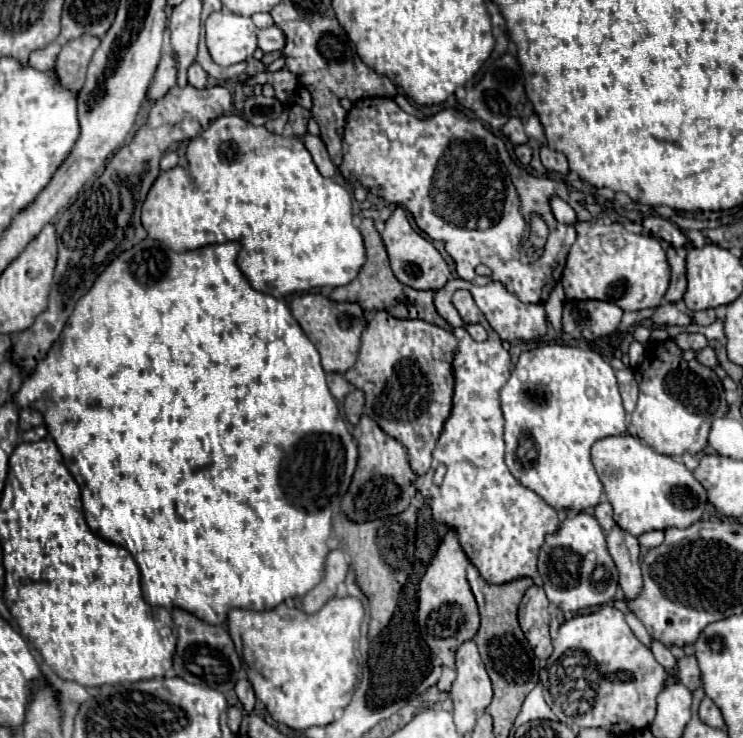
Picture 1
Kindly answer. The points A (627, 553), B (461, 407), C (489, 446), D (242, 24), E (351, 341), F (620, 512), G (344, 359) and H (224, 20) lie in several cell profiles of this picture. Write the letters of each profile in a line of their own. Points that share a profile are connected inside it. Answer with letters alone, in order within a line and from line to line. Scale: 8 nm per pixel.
A
B C
D H
E G
F

